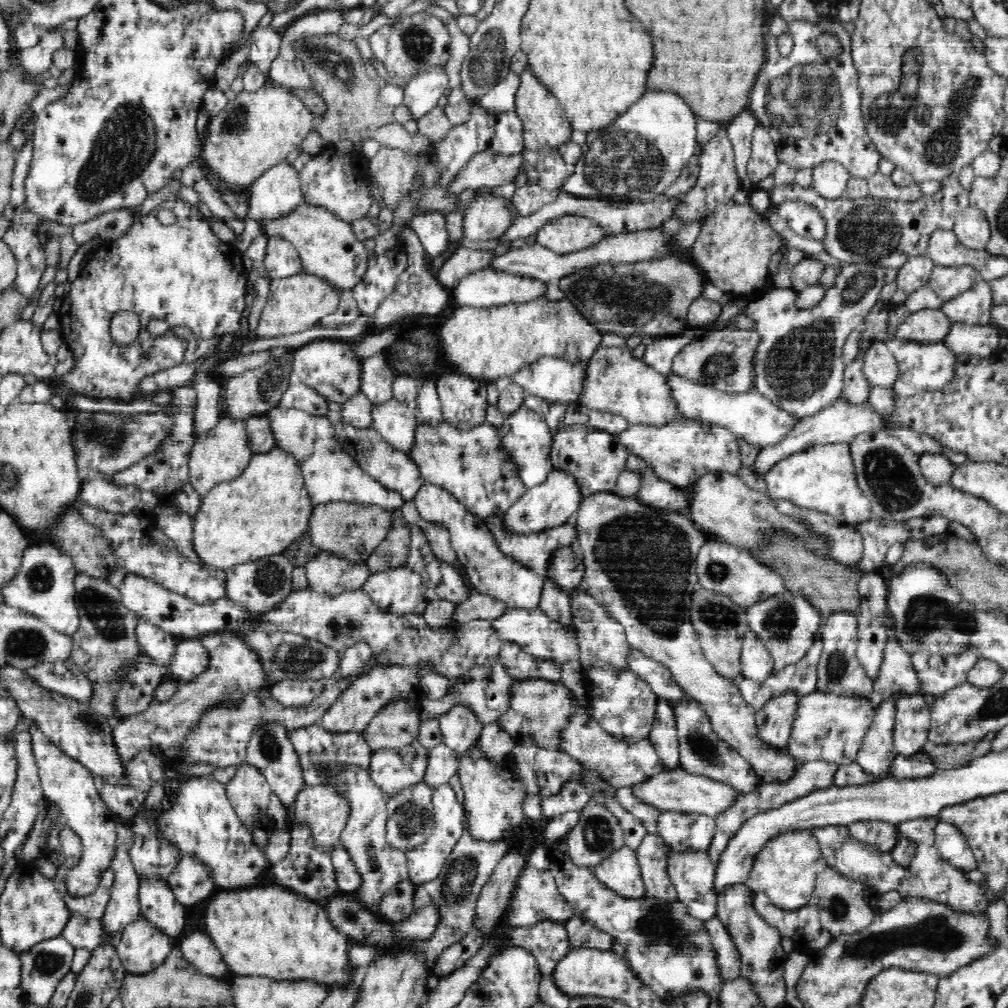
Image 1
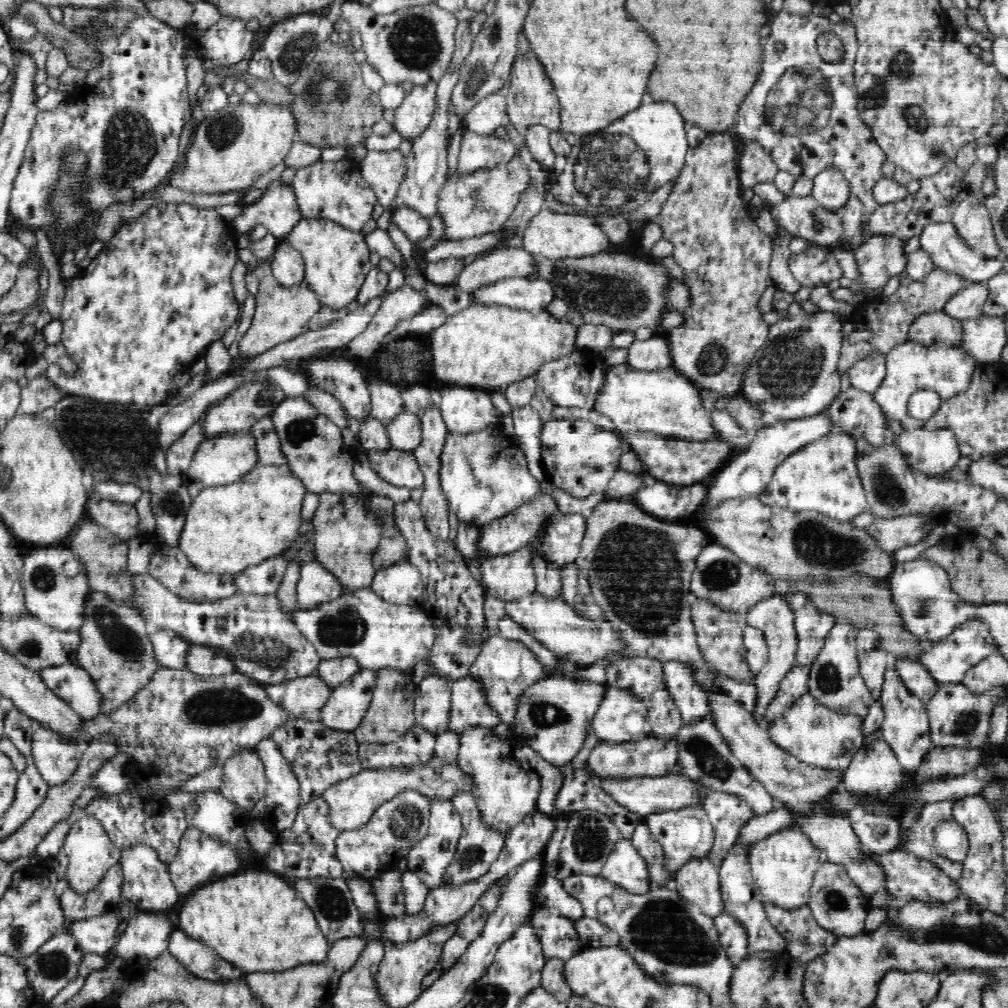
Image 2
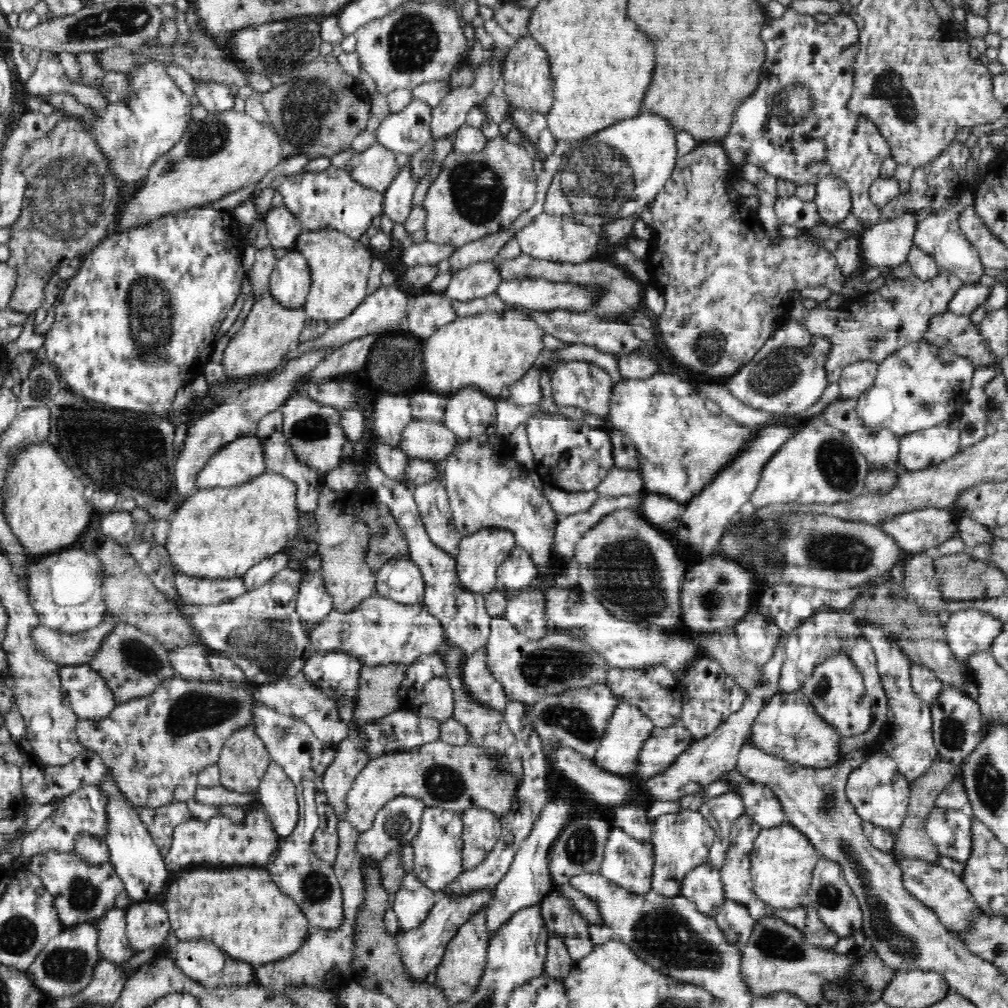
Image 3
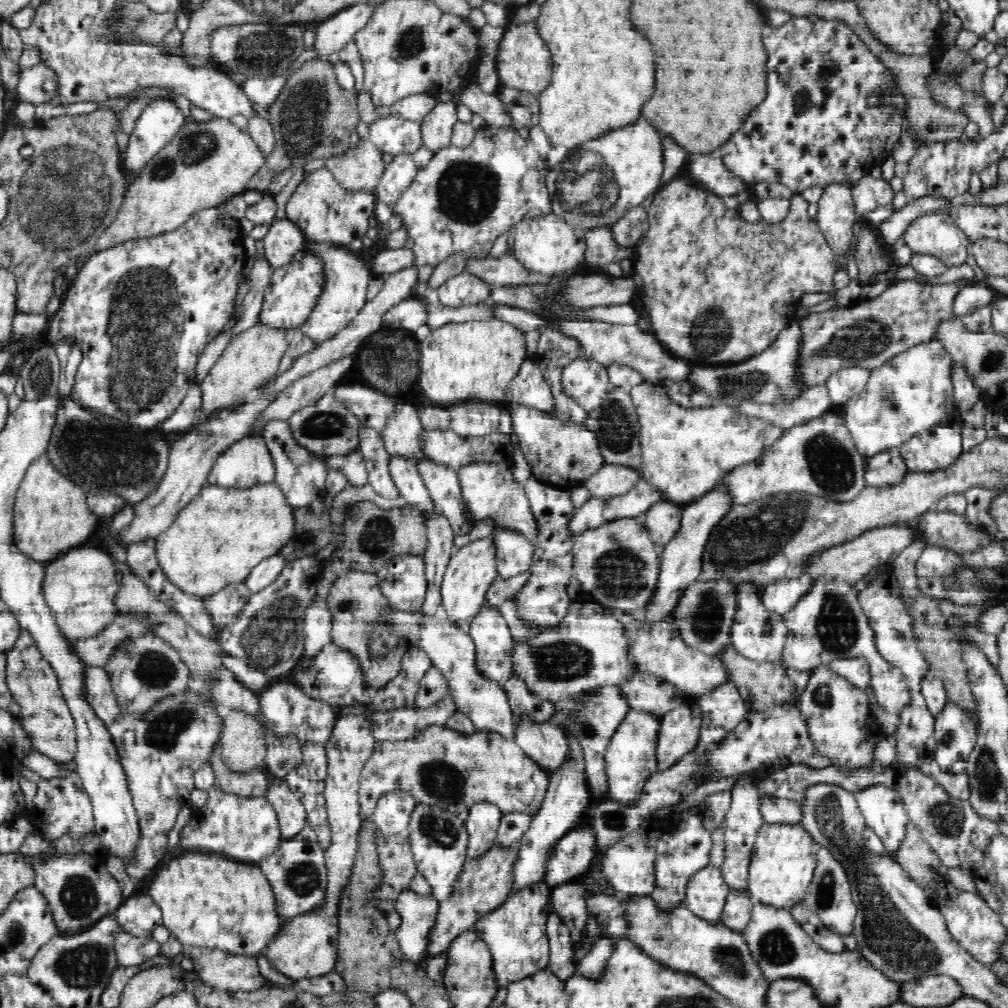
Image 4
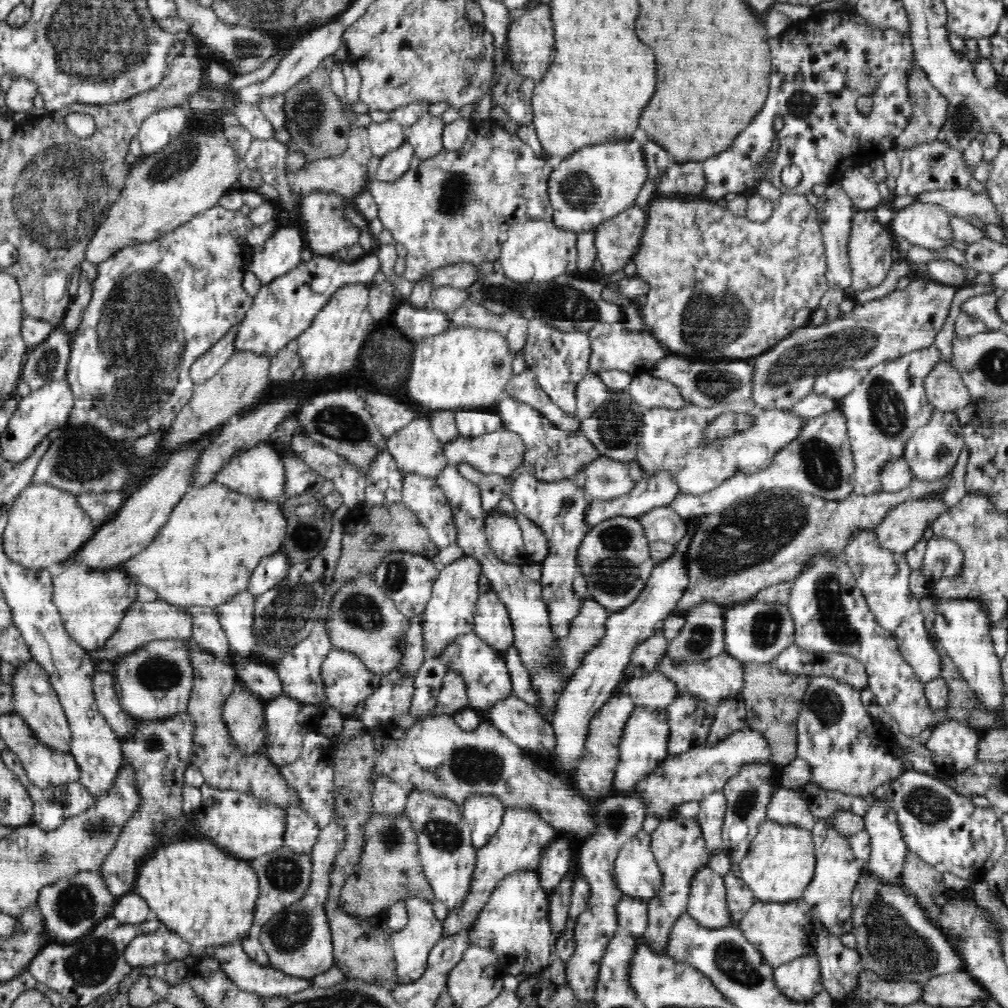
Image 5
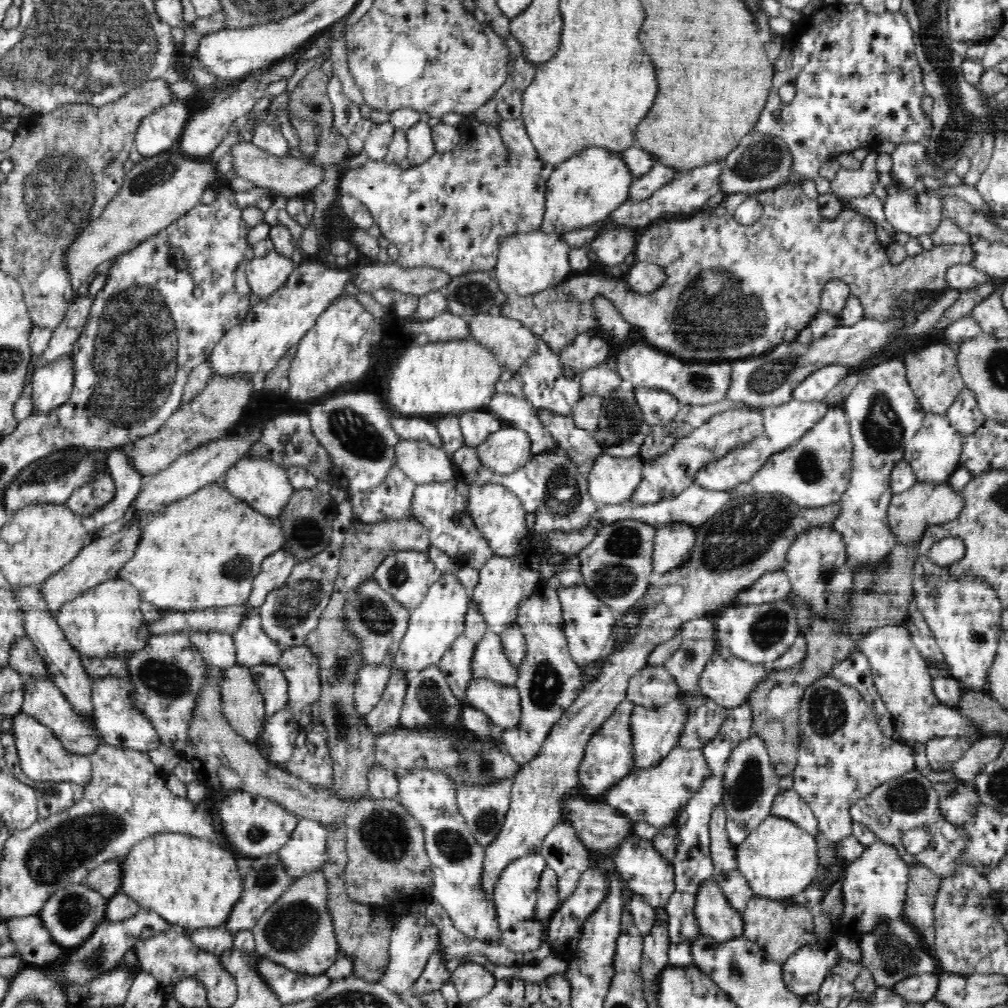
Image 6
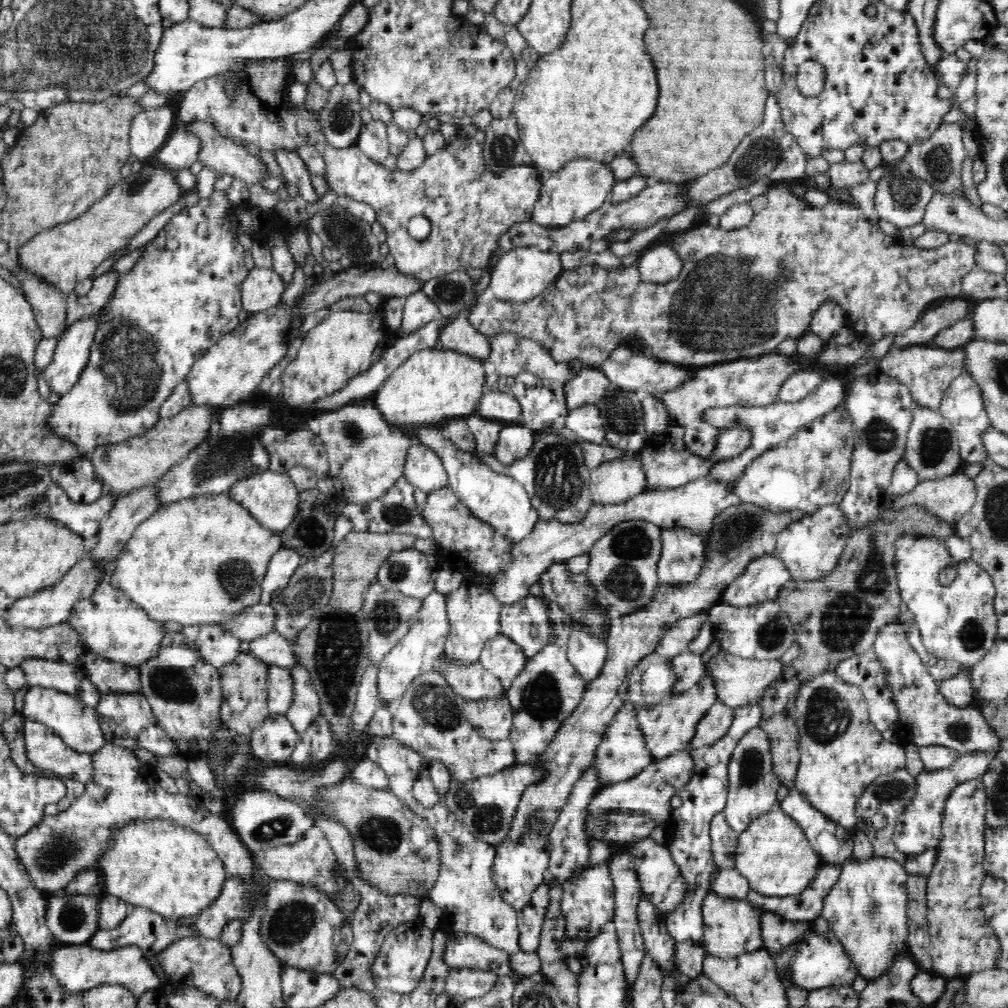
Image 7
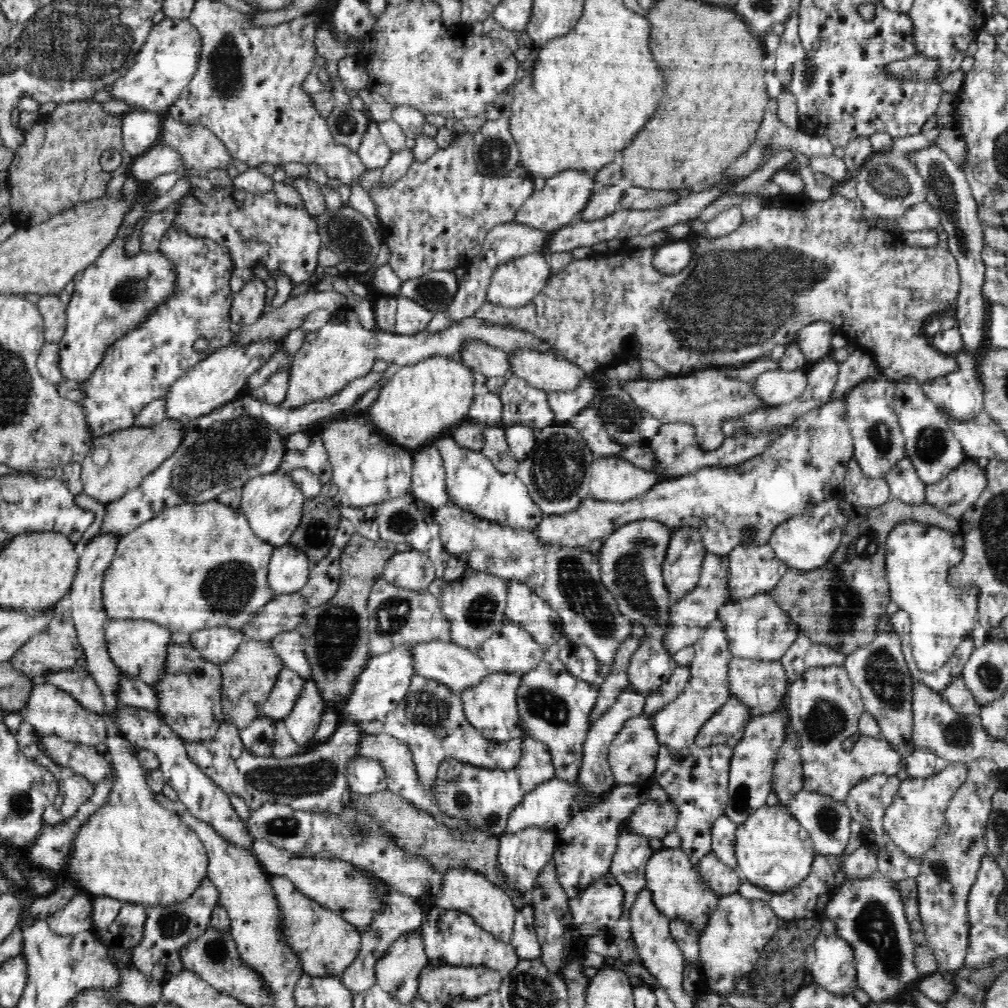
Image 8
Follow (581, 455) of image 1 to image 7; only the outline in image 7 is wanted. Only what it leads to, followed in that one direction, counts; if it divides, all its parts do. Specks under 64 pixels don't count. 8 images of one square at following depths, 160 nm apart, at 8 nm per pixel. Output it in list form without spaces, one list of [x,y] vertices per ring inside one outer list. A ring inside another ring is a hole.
[[[486,390],[479,400],[476,415],[507,424],[518,424],[520,420],[520,403],[511,395],[500,390]]]

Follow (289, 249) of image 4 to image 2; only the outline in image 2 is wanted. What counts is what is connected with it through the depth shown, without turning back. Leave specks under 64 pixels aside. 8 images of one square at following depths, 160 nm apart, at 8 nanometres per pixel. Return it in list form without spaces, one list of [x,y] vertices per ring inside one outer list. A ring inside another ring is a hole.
[[[279,178],[269,184],[266,190],[264,196],[244,207],[242,214],[234,218],[233,229],[238,234],[245,234],[257,225],[262,225],[272,236],[280,241],[285,240],[303,218],[294,189],[291,185],[282,185]]]

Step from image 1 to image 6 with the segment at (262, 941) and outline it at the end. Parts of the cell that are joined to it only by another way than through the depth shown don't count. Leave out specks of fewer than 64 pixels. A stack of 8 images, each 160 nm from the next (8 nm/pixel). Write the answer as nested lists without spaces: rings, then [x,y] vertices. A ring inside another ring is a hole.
[[[180,833],[158,834],[136,843],[122,858],[120,892],[184,933],[226,927],[243,894],[238,858],[218,844]]]

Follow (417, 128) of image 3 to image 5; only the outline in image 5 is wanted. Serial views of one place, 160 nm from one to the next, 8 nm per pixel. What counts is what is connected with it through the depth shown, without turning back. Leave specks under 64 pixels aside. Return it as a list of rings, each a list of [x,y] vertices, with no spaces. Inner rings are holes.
[[[388,119],[383,123],[370,123],[367,126],[369,145],[373,156],[383,157],[406,142],[407,127]]]

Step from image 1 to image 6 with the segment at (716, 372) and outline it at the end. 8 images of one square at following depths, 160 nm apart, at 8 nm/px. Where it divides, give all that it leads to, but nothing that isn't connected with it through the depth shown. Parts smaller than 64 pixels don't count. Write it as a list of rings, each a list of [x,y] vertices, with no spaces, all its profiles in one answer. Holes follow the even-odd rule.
[[[783,185],[773,189],[773,197],[770,204],[763,205],[763,213],[761,214],[758,222],[752,225],[740,225],[736,222],[735,218],[726,214],[724,218],[718,218],[716,214],[708,214],[708,212],[700,212],[692,218],[684,218],[684,220],[670,220],[670,222],[658,222],[654,226],[650,226],[642,236],[638,236],[638,240],[635,246],[635,260],[642,263],[652,263],[653,266],[658,266],[661,270],[664,270],[665,280],[661,283],[660,288],[643,295],[638,295],[636,292],[629,290],[628,284],[625,284],[624,279],[612,279],[605,271],[599,273],[585,272],[576,276],[568,276],[561,283],[558,283],[554,287],[550,287],[538,294],[529,295],[528,297],[512,297],[504,304],[500,305],[500,313],[506,318],[512,318],[512,320],[520,320],[520,322],[531,330],[534,336],[539,336],[548,346],[552,352],[562,352],[566,346],[570,346],[574,342],[576,336],[584,334],[584,332],[594,333],[599,336],[602,331],[600,323],[598,322],[598,316],[594,311],[594,298],[601,294],[604,298],[607,298],[614,306],[615,309],[621,314],[623,320],[631,324],[631,326],[638,330],[642,335],[644,343],[657,348],[660,351],[667,352],[670,356],[676,356],[684,358],[684,360],[697,360],[698,362],[698,350],[708,350],[708,348],[722,348],[724,352],[724,360],[730,362],[730,358],[746,358],[746,356],[760,356],[764,352],[771,351],[776,345],[783,342],[782,337],[786,328],[794,328],[794,330],[800,331],[803,328],[808,327],[810,321],[816,316],[818,312],[819,304],[821,301],[821,294],[826,282],[834,280],[843,280],[850,289],[851,296],[855,296],[861,304],[861,313],[863,316],[880,317],[884,318],[894,307],[902,304],[902,298],[900,294],[902,292],[921,292],[922,289],[936,289],[942,291],[948,289],[948,279],[945,278],[945,273],[948,272],[948,268],[954,264],[970,264],[972,258],[974,258],[974,251],[972,251],[971,245],[968,244],[942,244],[935,246],[931,250],[924,249],[917,255],[908,255],[904,262],[899,265],[890,263],[888,259],[888,253],[886,247],[880,243],[880,228],[876,228],[876,220],[870,219],[864,215],[864,212],[857,212],[854,209],[845,208],[836,220],[825,219],[819,211],[819,204],[816,199],[811,199],[806,196],[806,193],[800,186]]]

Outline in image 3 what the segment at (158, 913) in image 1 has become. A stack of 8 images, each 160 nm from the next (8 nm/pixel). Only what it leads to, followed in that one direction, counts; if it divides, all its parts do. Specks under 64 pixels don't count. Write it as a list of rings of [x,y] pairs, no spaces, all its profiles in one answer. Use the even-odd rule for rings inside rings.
[[[110,772],[97,787],[101,792],[106,792],[107,800],[110,800],[110,804],[108,804],[110,830],[104,836],[109,848],[109,861],[115,866],[115,871],[120,875],[126,892],[130,894],[129,899],[131,902],[140,903],[140,900],[154,901],[156,896],[160,896],[164,892],[166,880],[170,875],[160,849],[140,820],[136,806],[128,802],[128,799],[124,798],[124,795],[117,790],[116,783],[112,782]]]

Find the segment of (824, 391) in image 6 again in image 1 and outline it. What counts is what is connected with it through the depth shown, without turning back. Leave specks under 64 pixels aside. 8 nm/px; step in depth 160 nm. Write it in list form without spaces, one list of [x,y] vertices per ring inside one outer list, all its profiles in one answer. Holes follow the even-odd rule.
[[[882,341],[869,346],[863,358],[862,372],[871,386],[878,386],[885,393],[897,381],[899,372],[895,356]]]

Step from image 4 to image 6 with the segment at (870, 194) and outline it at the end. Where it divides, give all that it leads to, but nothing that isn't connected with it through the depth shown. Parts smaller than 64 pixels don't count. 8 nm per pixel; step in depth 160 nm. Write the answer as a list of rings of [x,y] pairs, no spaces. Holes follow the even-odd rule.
[[[870,151],[862,160],[858,170],[842,167],[831,180],[831,190],[840,197],[854,198],[868,196],[879,185],[879,172],[877,171],[877,151]]]

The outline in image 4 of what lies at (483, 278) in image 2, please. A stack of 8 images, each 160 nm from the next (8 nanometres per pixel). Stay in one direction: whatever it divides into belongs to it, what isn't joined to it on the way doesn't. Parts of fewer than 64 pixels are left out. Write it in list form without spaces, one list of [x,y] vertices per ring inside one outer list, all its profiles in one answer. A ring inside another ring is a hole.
[[[463,271],[458,276],[446,280],[436,291],[440,304],[450,308],[458,308],[462,305],[489,302],[490,288],[489,284],[477,276]]]

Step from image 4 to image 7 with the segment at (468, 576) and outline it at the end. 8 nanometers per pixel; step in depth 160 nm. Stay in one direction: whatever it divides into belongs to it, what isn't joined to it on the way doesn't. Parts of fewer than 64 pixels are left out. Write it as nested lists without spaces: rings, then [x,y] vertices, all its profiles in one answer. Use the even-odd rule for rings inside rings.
[[[435,588],[428,593],[421,600],[420,612],[408,632],[378,665],[377,689],[382,705],[390,705],[398,696],[402,696],[409,684],[417,676],[430,671],[433,663],[445,652],[448,631],[451,630],[447,619],[447,596],[448,594],[440,594]]]

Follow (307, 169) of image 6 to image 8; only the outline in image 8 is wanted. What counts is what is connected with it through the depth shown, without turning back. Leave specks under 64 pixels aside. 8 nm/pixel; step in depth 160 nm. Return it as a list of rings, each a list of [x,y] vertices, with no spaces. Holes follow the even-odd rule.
[[[163,116],[162,130],[159,142],[170,144],[182,157],[185,169],[202,169],[209,171],[212,168],[225,168],[230,164],[232,156],[230,149],[209,128],[198,124],[184,125],[170,116]]]

